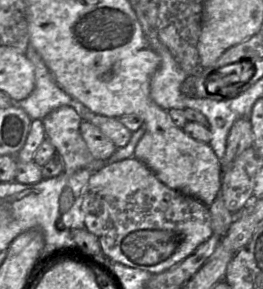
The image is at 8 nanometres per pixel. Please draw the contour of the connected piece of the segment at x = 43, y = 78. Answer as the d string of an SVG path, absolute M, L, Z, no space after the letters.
M30 43L27 46L26 56L35 68L35 88L27 98L16 104L19 104L32 120L42 120L61 106L69 105L74 108L76 100L56 83L43 59Z

